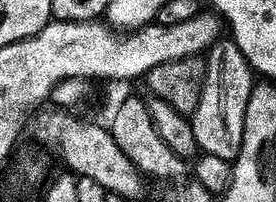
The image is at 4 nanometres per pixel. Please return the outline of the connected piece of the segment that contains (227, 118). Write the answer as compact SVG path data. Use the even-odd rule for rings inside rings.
M233 40L218 42L211 48L206 62L204 58L204 77L200 85L203 95L200 96L199 107L192 115L196 144L203 155L219 157L233 164L240 156L241 145L244 144L245 117L256 85L254 70Z

